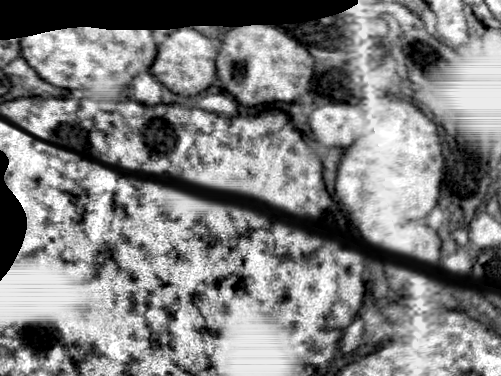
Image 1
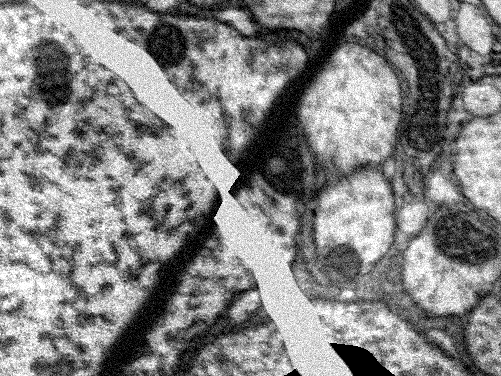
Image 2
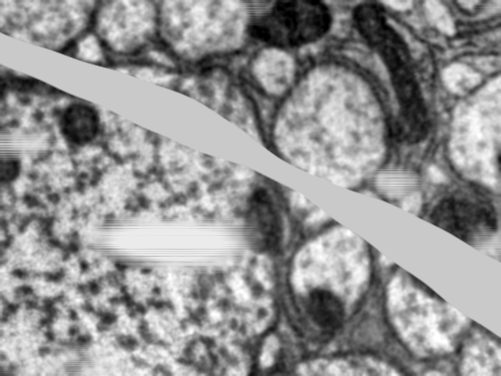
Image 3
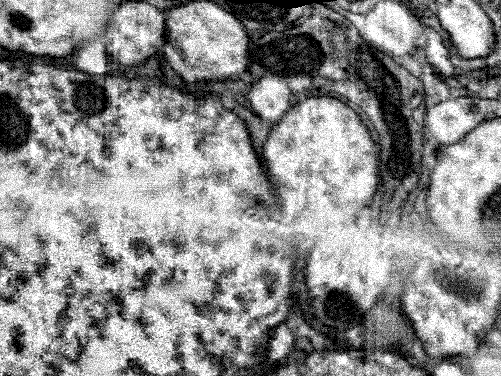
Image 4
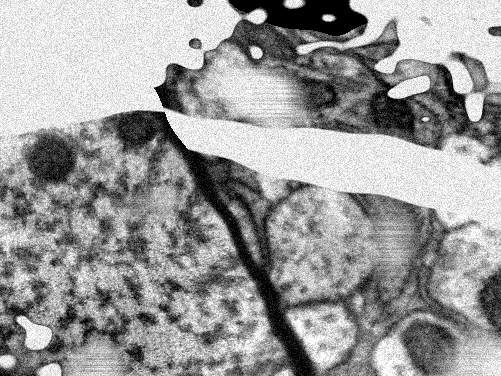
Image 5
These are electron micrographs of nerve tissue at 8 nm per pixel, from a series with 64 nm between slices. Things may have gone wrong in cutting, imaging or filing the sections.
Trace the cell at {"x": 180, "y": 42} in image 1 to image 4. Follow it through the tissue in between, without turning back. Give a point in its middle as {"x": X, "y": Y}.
{"x": 134, "y": 32}

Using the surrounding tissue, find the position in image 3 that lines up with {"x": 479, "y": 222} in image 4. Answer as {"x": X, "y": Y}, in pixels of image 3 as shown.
{"x": 499, "y": 172}

